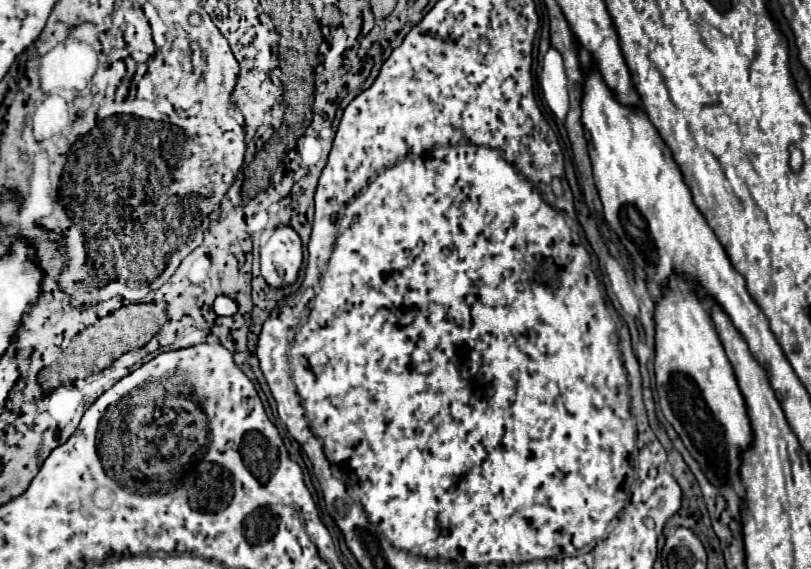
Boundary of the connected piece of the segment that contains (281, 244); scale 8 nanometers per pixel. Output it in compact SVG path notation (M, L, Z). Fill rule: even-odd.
M279 227L261 247L261 275L273 289L285 289L299 277L303 245L291 227Z

